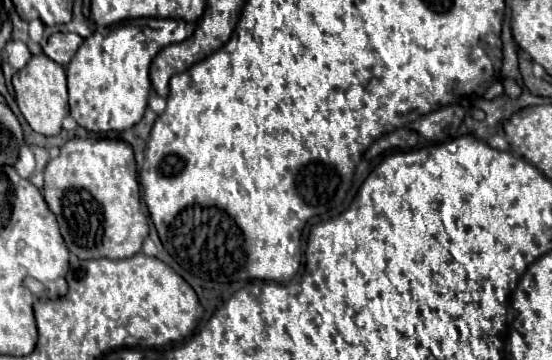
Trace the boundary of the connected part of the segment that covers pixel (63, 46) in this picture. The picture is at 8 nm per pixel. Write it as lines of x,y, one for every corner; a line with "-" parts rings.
53,33
43,47
43,53
59,65
67,65
81,43
83,39
77,33

